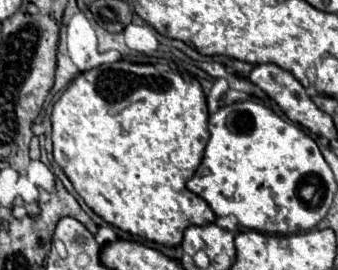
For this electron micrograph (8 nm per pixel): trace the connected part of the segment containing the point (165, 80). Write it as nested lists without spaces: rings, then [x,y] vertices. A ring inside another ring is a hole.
[[[116,61],[116,63],[110,63],[110,65],[100,65],[100,67],[94,67],[82,75],[78,75],[70,87],[62,93],[62,97],[54,103],[54,109],[52,109],[52,145],[54,145],[54,161],[64,169],[66,177],[70,179],[70,183],[74,185],[74,189],[78,191],[78,195],[84,199],[84,203],[96,213],[100,215],[106,223],[130,233],[130,235],[136,235],[136,237],[142,237],[146,241],[152,241],[152,243],[160,243],[164,247],[178,247],[182,243],[182,237],[184,237],[184,231],[192,225],[210,225],[216,221],[216,215],[214,211],[210,209],[210,205],[194,195],[192,191],[188,191],[186,187],[186,181],[196,173],[202,157],[204,157],[204,149],[206,149],[206,143],[210,139],[210,131],[208,131],[208,107],[206,107],[206,97],[202,93],[202,87],[198,81],[186,81],[182,79],[178,73],[174,73],[168,65],[140,65],[140,63],[130,63],[130,61]]]

